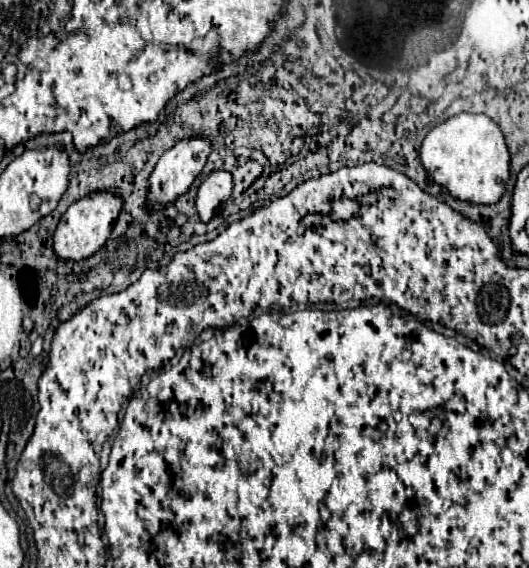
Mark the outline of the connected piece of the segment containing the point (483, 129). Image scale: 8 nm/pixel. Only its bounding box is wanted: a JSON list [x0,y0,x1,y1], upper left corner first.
[421,114,511,204]

